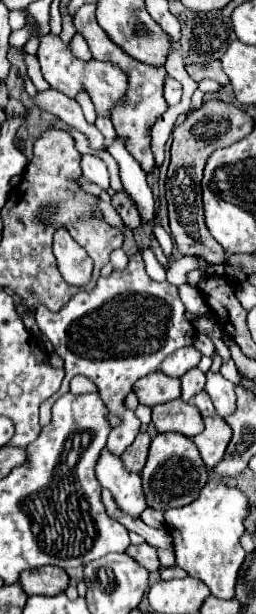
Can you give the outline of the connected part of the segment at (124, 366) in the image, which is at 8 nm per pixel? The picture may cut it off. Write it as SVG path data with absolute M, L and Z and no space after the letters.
M137 251L135 255L131 255L129 265L123 271L113 271L109 277L97 279L97 285L95 285L93 291L79 291L61 311L53 313L49 309L45 309L45 305L39 305L35 309L35 321L41 329L41 333L53 343L55 353L59 353L65 361L65 379L63 379L61 389L41 405L41 421L39 421L41 427L49 425L51 407L61 395L65 395L69 391L69 381L75 375L85 375L87 379L91 379L97 385L97 393L101 395L107 409L121 419L120 425L111 429L111 435L109 435L109 441L107 441L109 451L117 453L117 455L121 455L129 447L129 443L133 443L133 439L139 433L141 426L141 422L134 411L125 407L125 397L131 393L135 381L139 377L145 377L145 375L157 371L161 361L167 355L175 353L181 347L191 345L193 337L195 337L193 325L185 319L185 305L181 303L179 289L175 285L167 283L167 281L165 283L153 281L145 273L145 263L143 263L141 255L143 253Z

